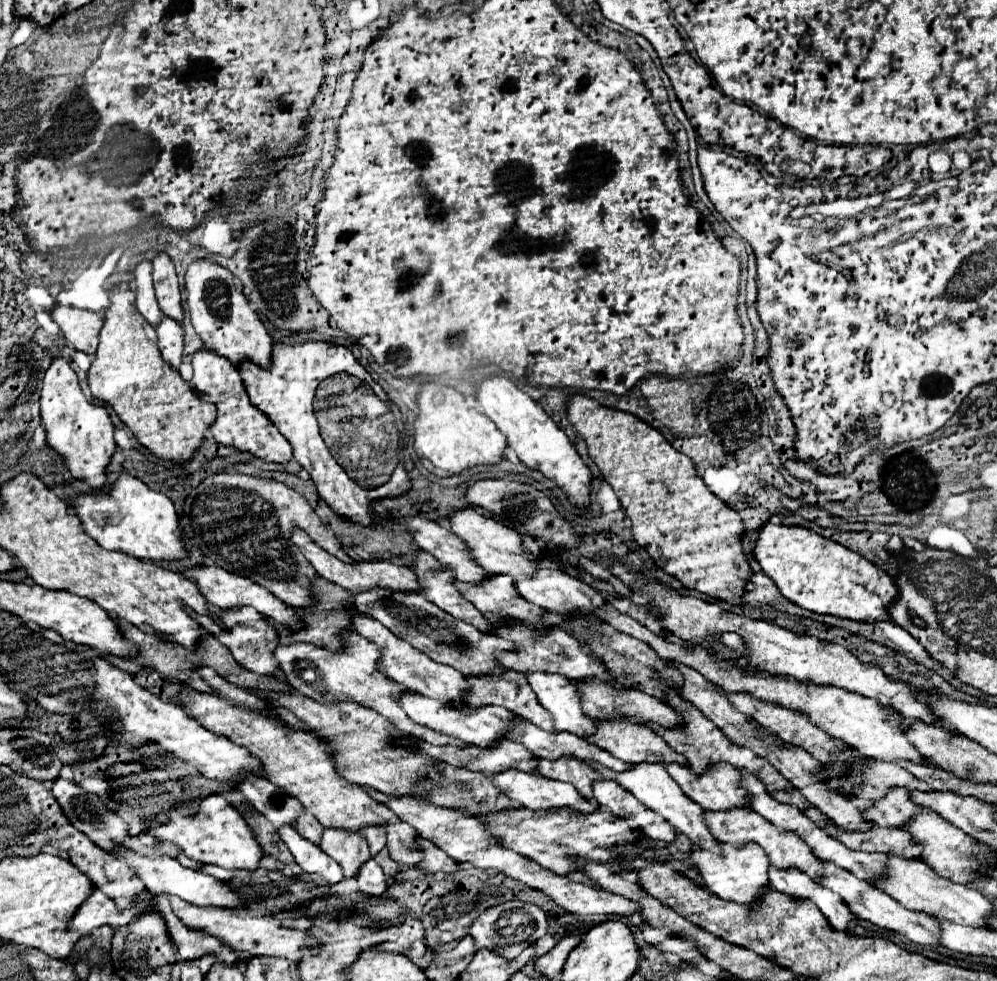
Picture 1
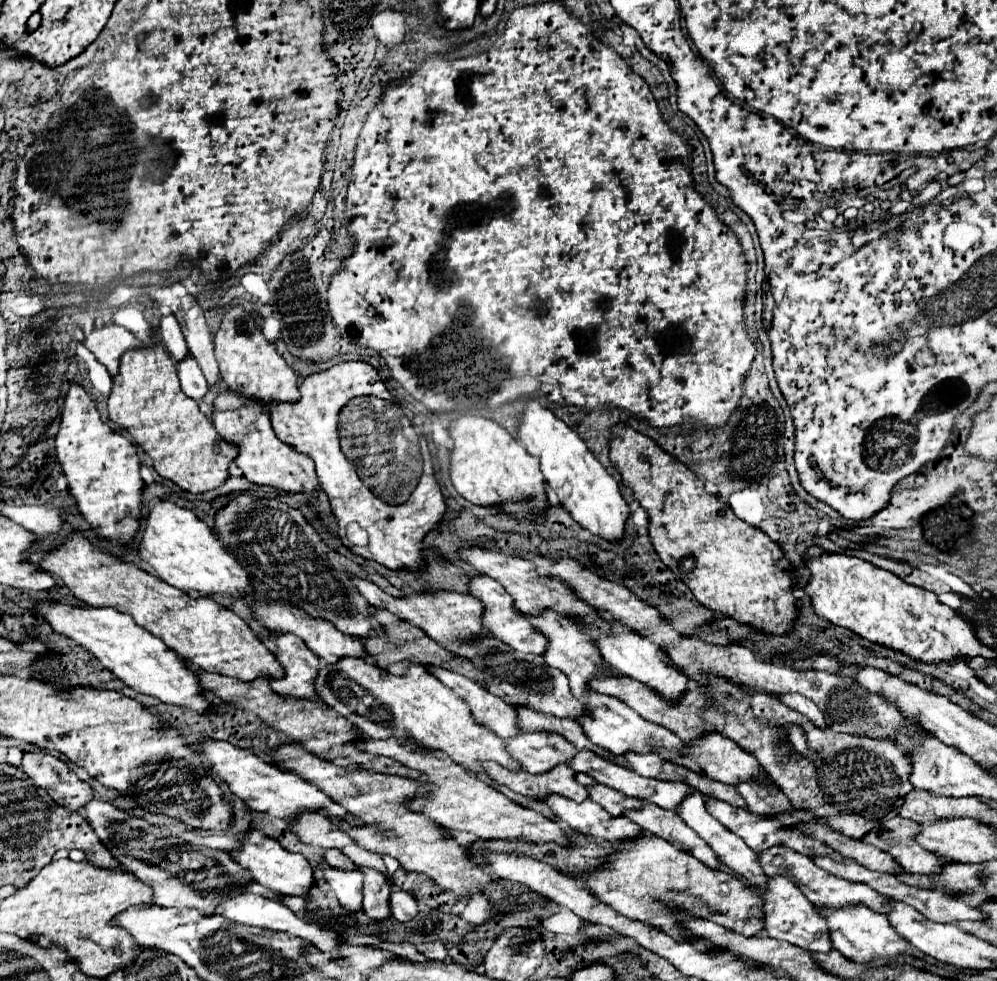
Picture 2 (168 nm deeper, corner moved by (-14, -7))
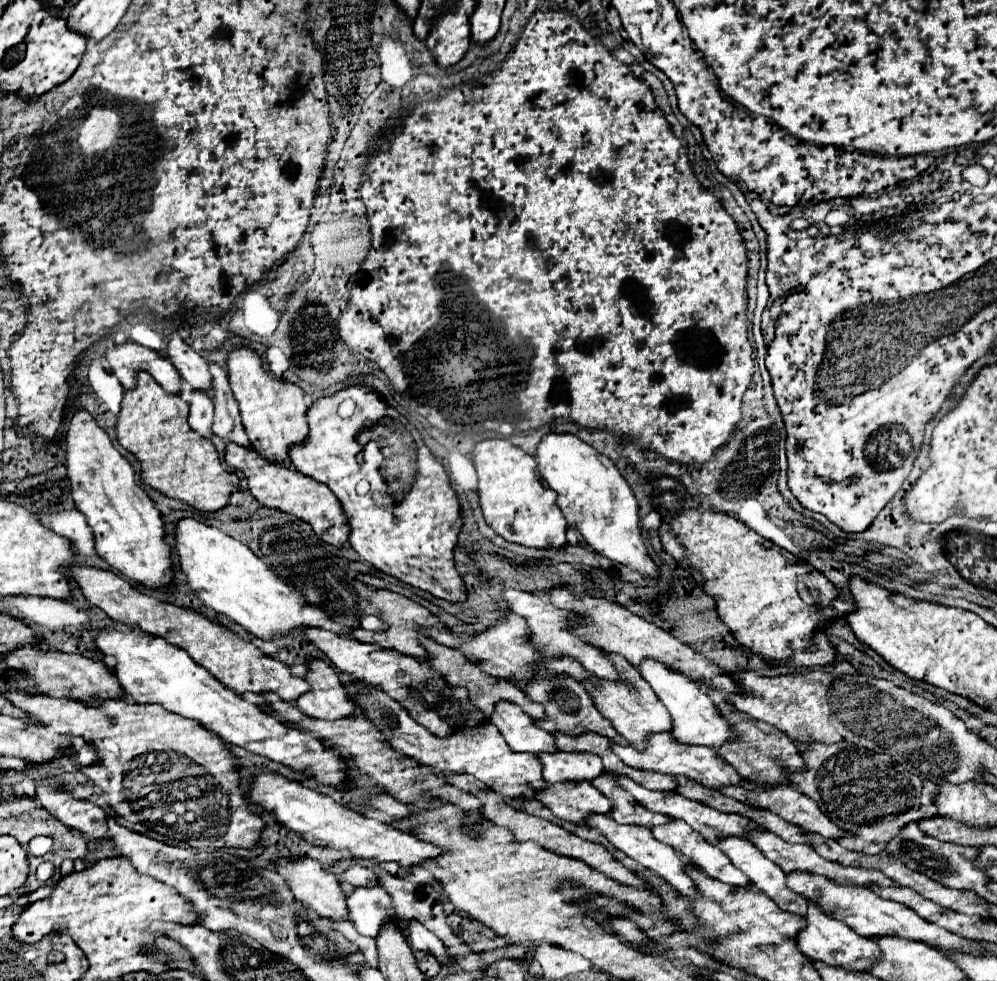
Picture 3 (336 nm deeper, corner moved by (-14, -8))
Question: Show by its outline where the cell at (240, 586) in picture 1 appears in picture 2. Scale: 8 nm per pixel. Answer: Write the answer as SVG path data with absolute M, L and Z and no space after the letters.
M272 601L268 605L260 605L260 607L254 607L256 609L256 619L270 631L274 633L294 633L298 635L300 639L304 639L304 643L308 645L308 649L312 649L320 659L324 659L326 663L336 663L344 657L368 657L364 645L360 639L356 637L350 637L350 635L344 635L340 633L332 623L324 621L324 619L314 619L310 617L304 609L296 609L292 605L284 605L280 601Z

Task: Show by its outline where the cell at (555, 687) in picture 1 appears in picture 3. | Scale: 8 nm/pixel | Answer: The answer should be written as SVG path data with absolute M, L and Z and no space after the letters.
M670 732L650 734L646 738L646 748L644 750L638 750L636 746L622 746L618 742L612 742L612 740L610 740L610 750L624 764L628 764L632 768L656 770L656 772L662 772L662 774L668 774L668 776L688 776L696 782L702 782L708 788L718 788L718 786L726 786L726 784L744 784L740 774L728 762L724 762L720 756L716 756L712 748L682 744Z

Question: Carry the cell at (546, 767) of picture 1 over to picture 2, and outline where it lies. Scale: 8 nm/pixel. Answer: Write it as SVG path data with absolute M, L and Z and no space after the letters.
M590 785L588 787L590 799L600 803L612 817L622 817L628 809L640 809L640 801L634 797L628 797L616 789L608 789L606 785Z

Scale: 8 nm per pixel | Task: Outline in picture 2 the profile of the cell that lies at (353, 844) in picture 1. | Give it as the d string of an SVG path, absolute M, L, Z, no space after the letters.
M364 869L358 871L364 873L364 913L374 921L384 921L392 917L388 909L388 897L390 897L390 883L382 873L376 869Z

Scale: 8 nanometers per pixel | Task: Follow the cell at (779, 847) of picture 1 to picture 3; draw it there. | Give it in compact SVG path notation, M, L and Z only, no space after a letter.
M788 872L786 874L786 884L790 890L806 896L808 900L816 902L816 906L820 906L820 910L824 910L828 916L848 924L856 934L860 936L872 936L872 934L900 934L902 938L912 938L918 942L926 942L934 948L964 948L970 950L974 954L978 954L980 950L972 946L972 942L964 940L962 936L956 936L940 926L934 926L932 922L926 922L924 918L920 918L912 908L894 902L894 900L884 900L880 896L876 896L872 890L868 890L866 886L858 886L858 884L850 884L850 882L836 882L830 880L826 876L818 876L818 874L810 874L810 872Z

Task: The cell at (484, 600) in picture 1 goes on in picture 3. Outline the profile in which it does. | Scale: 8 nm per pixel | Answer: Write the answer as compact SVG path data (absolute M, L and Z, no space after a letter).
M606 654L608 660L614 664L618 672L618 680L606 680L606 678L586 678L580 684L590 694L596 710L612 722L616 732L628 740L632 746L644 746L644 738L652 732L670 732L672 722L668 710L662 706L662 702L656 698L648 682L640 678L640 674L634 670L634 666L620 654Z

